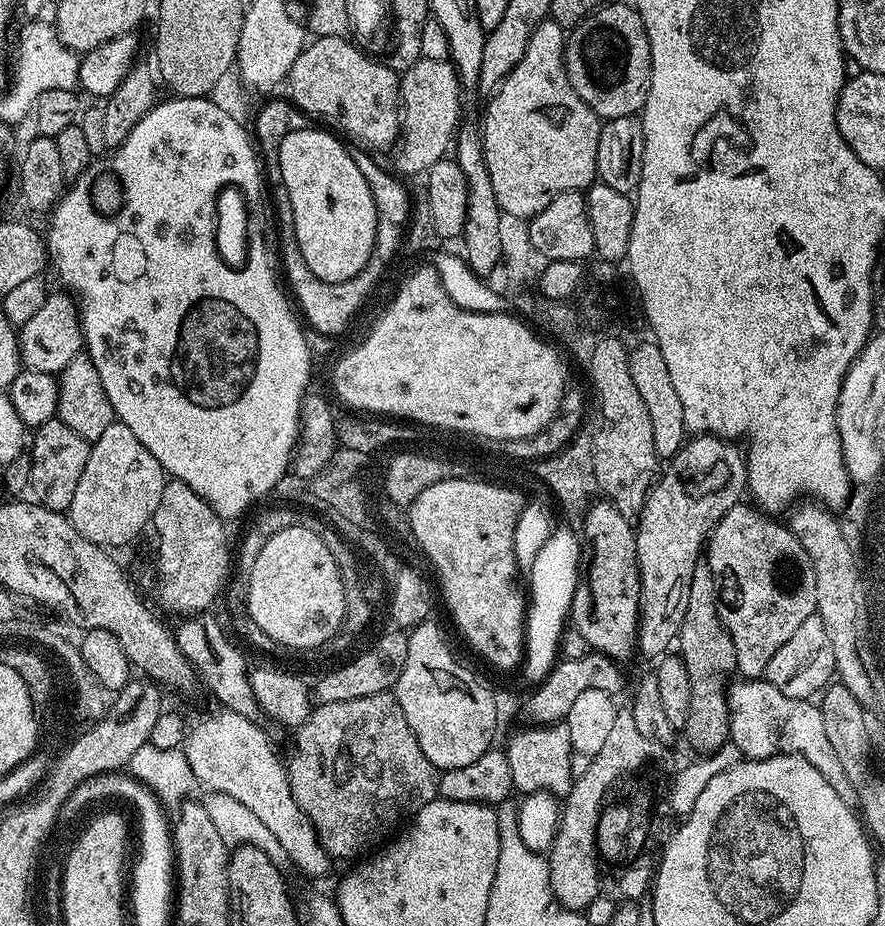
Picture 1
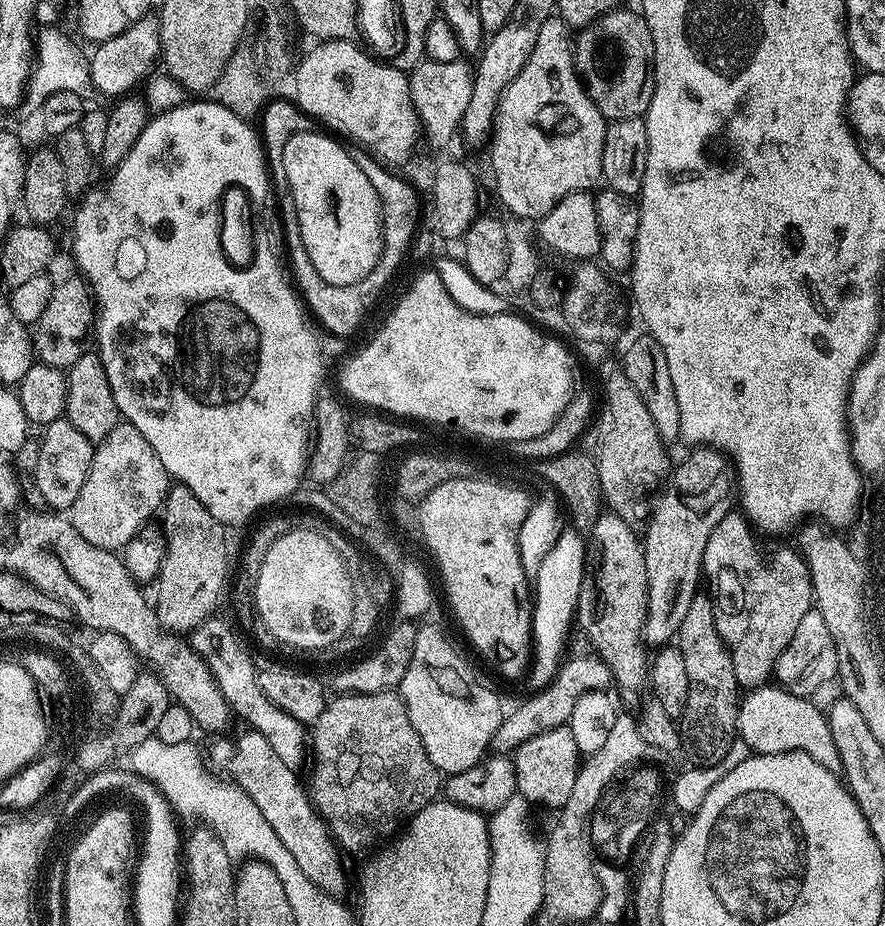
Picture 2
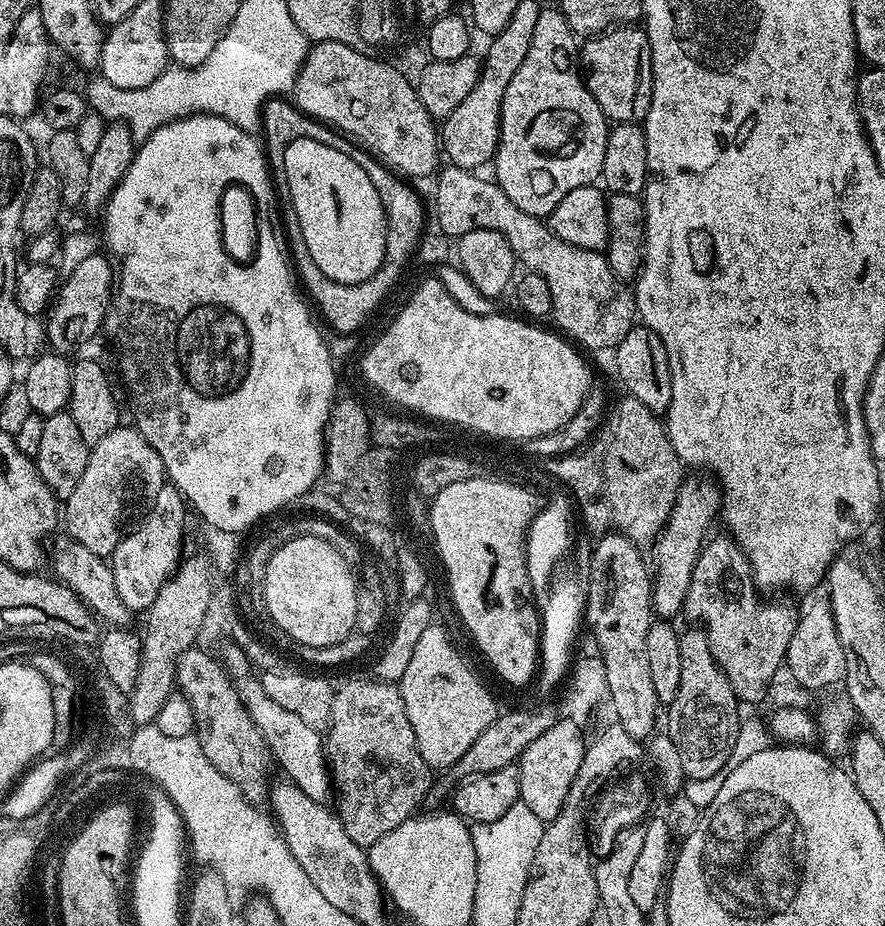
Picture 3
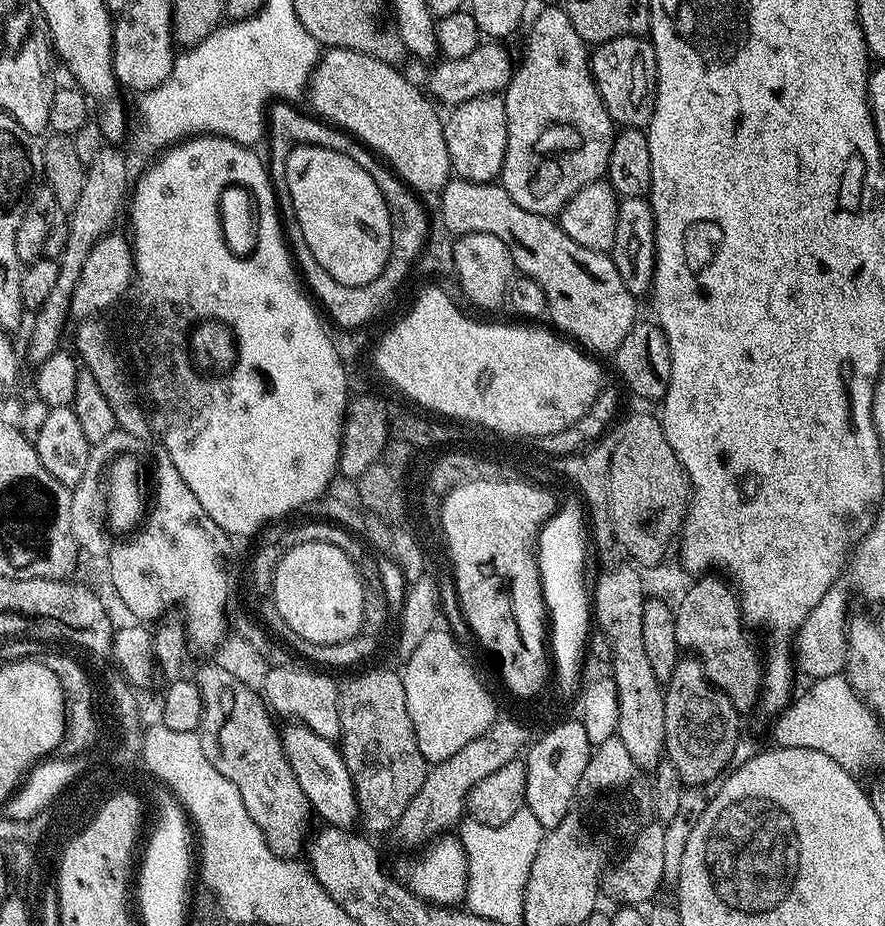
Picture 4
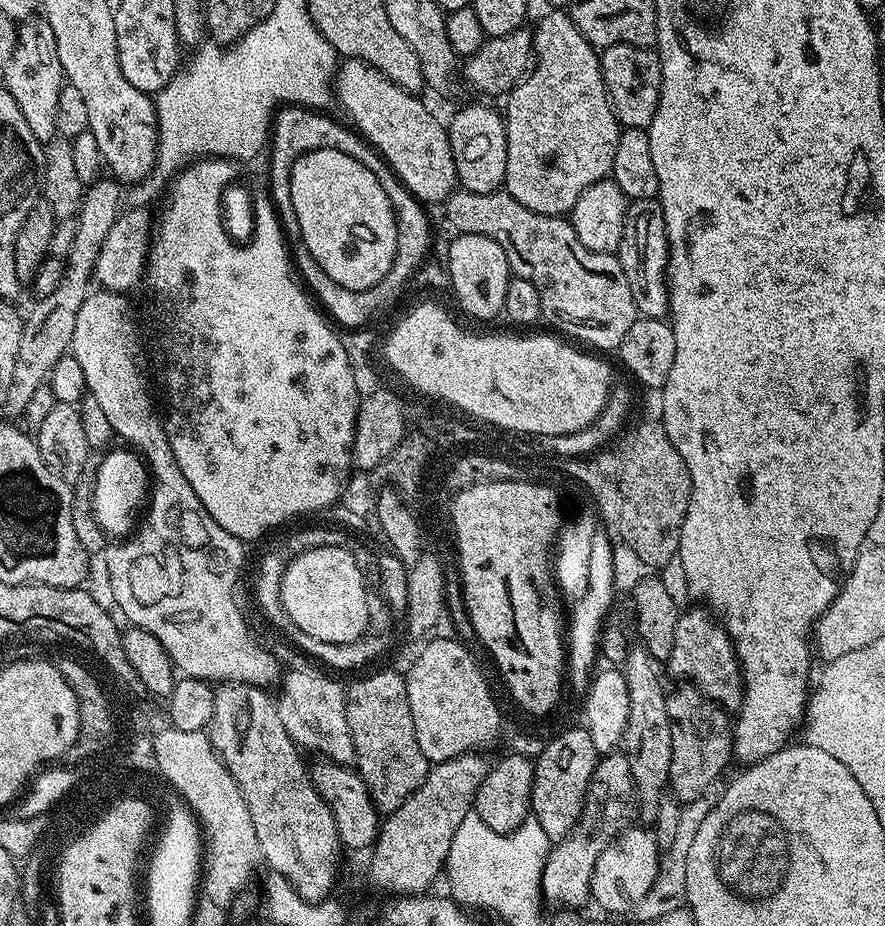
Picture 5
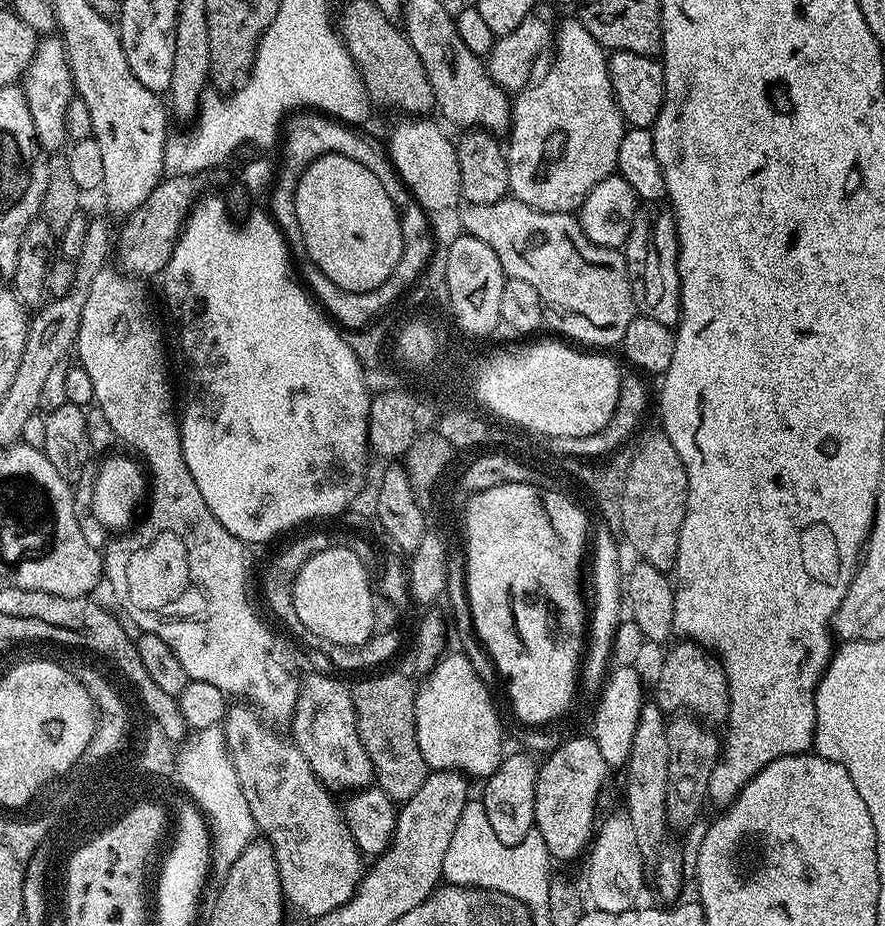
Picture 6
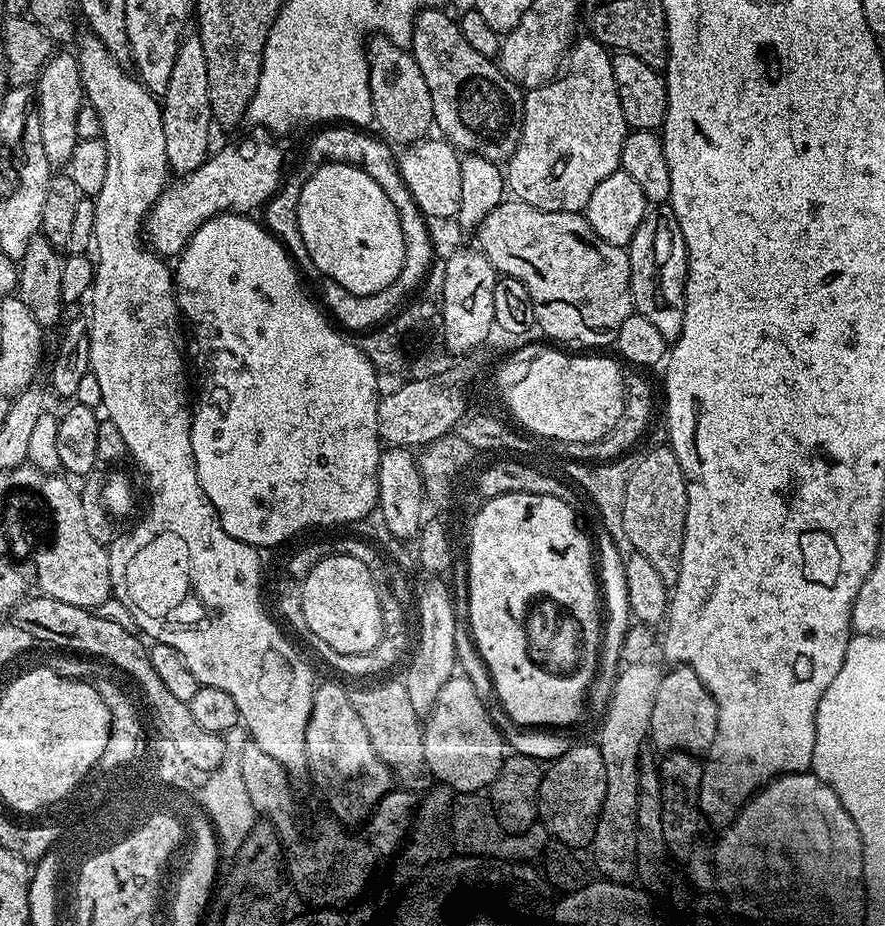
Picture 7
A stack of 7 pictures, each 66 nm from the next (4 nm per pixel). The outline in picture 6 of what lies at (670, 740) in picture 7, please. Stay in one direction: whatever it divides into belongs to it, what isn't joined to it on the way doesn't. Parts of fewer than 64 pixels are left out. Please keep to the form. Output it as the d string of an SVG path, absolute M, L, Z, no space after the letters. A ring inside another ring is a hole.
M681 639L664 656L664 665L656 676L654 702L665 714L688 713L704 722L728 720L732 703L728 697L728 679L719 659L709 649L687 639Z

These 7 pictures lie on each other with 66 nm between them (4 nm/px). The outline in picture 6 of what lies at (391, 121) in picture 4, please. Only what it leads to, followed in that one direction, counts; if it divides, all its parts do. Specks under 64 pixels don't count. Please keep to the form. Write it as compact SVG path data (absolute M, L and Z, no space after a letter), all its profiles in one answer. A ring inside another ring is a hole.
M404 118L392 132L390 155L396 172L404 180L404 185L425 212L448 212L456 203L461 203L460 183L462 174L458 174L458 154L456 144L432 118Z

